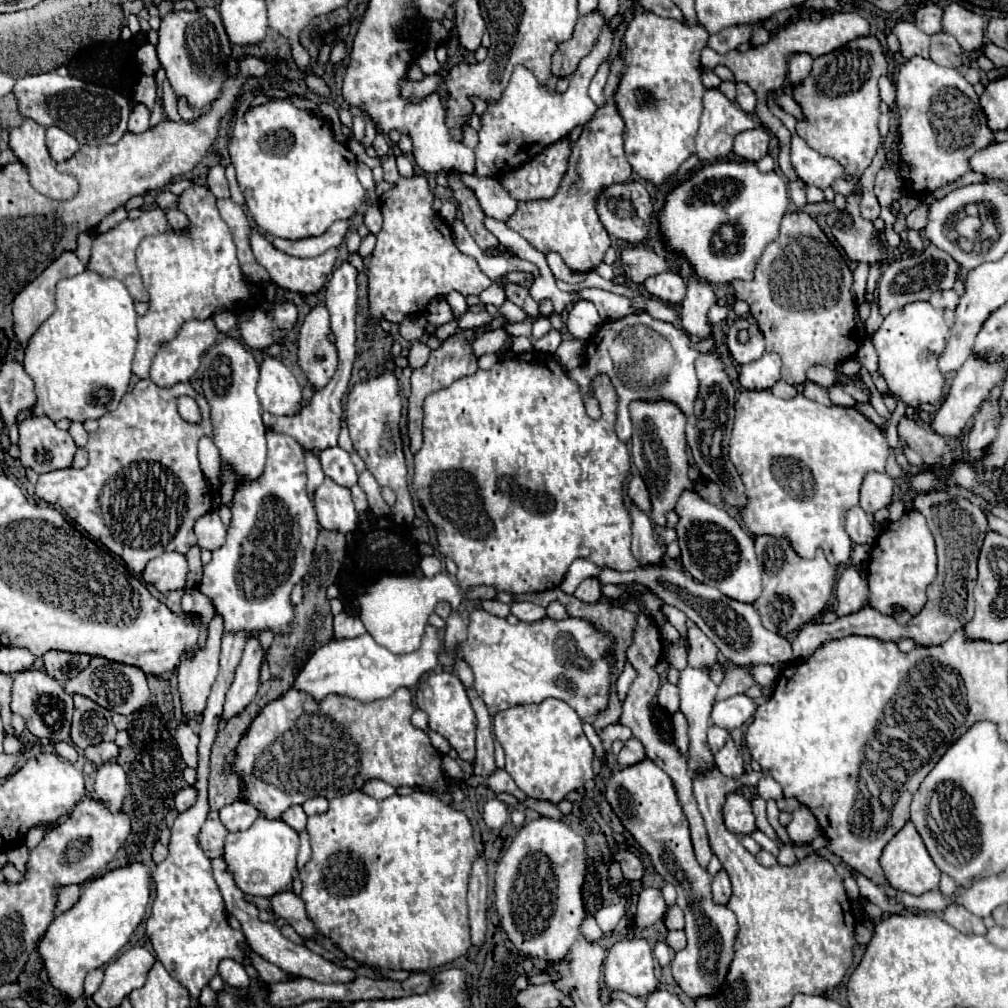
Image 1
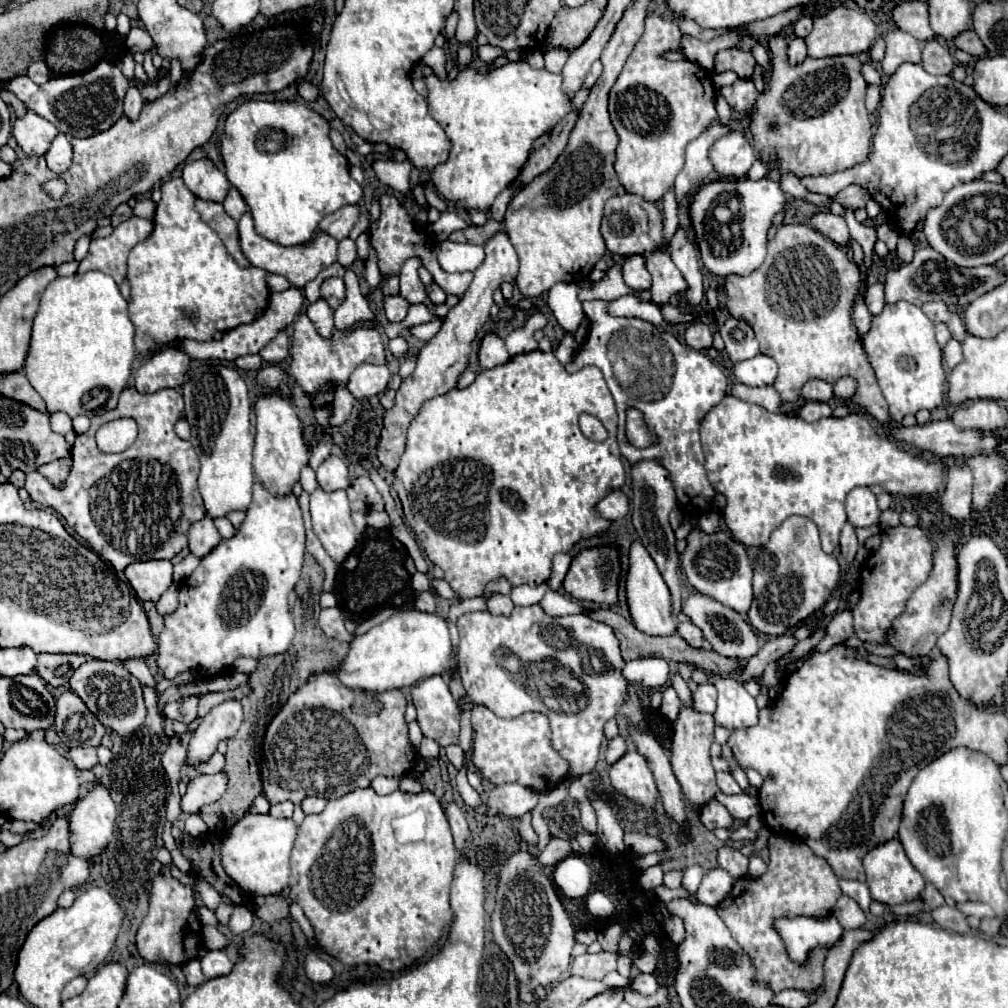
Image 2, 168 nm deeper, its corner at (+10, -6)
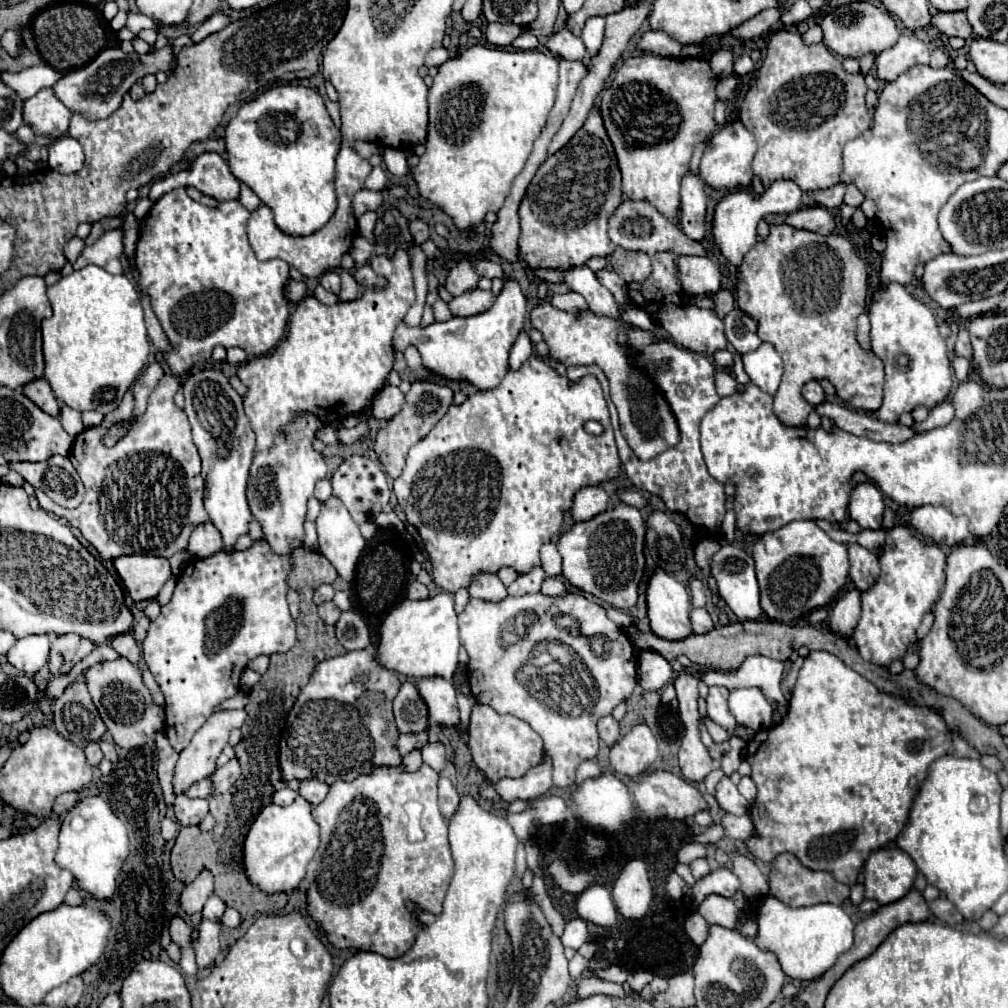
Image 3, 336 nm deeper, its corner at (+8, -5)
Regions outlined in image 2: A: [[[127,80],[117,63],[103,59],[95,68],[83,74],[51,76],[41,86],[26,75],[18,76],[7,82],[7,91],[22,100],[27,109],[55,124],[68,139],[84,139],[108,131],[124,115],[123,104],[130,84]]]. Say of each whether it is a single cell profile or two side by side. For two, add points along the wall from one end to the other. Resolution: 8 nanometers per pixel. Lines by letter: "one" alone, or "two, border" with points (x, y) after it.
A: one

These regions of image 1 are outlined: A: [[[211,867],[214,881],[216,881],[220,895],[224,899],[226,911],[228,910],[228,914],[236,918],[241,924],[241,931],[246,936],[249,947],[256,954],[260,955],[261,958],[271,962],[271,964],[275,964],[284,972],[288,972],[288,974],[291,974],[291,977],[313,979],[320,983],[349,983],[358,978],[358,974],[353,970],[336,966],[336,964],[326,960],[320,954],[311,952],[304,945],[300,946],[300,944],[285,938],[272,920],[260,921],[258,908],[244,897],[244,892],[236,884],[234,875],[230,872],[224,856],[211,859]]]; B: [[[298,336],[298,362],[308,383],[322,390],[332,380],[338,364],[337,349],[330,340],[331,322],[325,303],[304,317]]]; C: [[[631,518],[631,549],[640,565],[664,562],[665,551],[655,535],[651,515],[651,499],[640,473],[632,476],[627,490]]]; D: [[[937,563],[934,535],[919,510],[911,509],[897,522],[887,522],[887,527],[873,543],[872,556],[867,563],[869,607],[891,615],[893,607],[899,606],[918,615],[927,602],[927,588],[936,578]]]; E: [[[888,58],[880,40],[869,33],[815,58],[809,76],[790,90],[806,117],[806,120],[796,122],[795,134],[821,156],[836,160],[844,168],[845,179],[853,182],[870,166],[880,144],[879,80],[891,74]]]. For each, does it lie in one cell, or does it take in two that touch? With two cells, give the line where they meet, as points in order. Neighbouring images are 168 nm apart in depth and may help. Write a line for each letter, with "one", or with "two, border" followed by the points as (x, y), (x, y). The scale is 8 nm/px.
A: one
B: one
C: two, border (628, 502), (632, 502), (649, 516)
D: one
E: one

